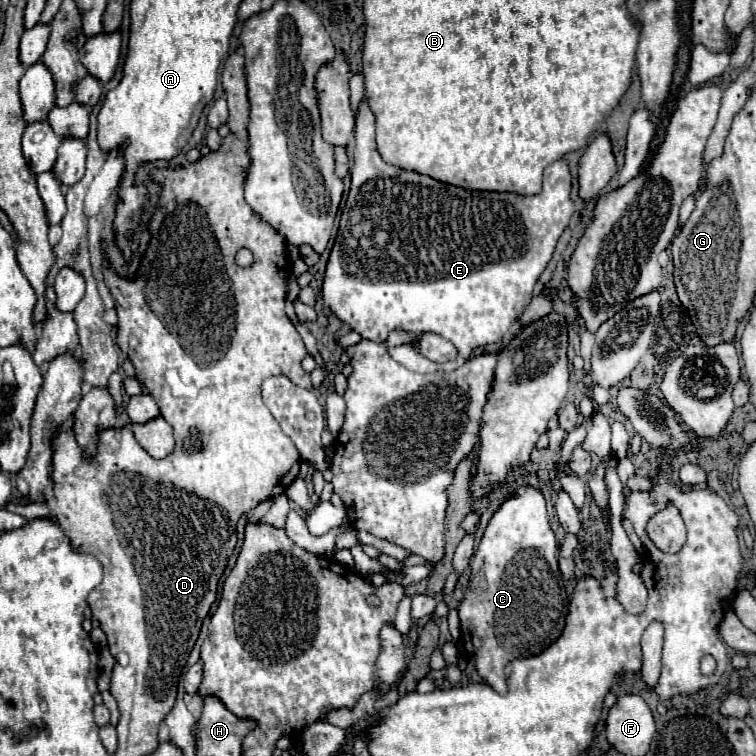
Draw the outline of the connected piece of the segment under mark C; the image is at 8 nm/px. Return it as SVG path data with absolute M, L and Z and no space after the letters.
M519 487L511 499L507 499L499 511L491 517L483 539L471 561L471 579L465 591L465 597L459 605L461 619L461 645L467 657L475 663L477 673L497 691L505 693L505 675L503 669L509 661L519 657L531 657L541 653L541 647L547 649L563 631L567 615L567 593L559 585L559 567L557 567L557 541L549 527L547 509L543 493L533 487Z

